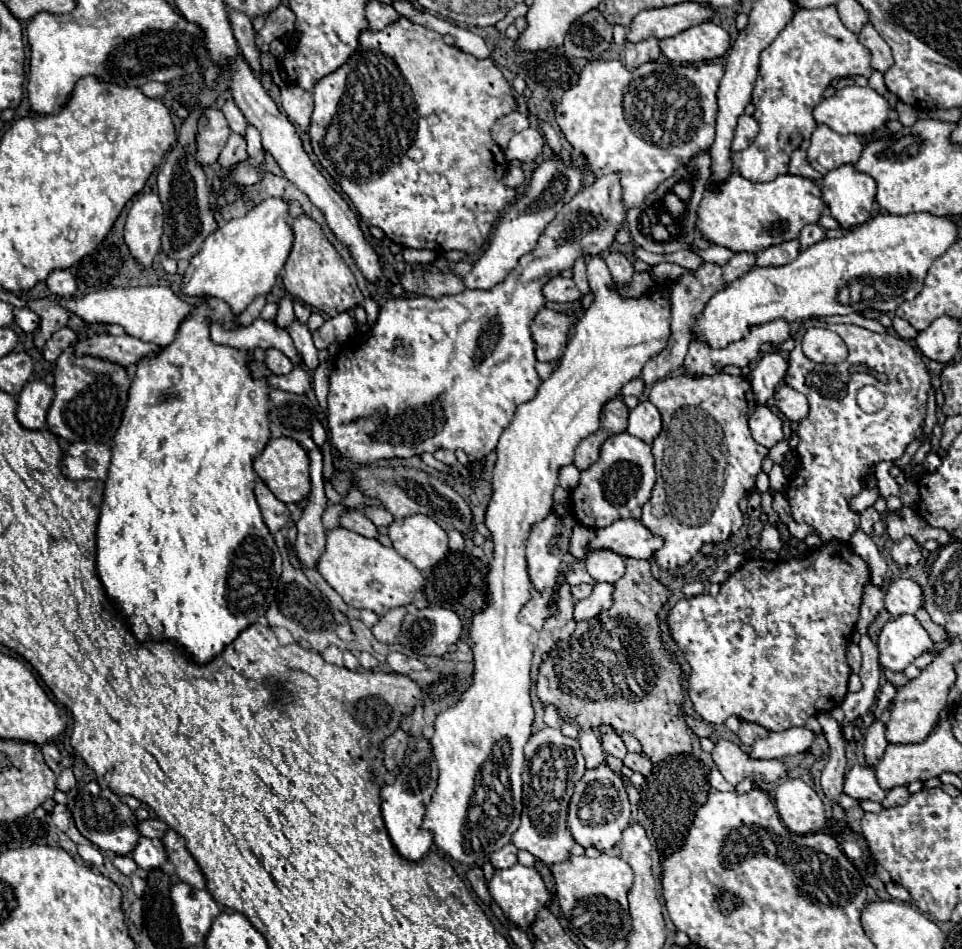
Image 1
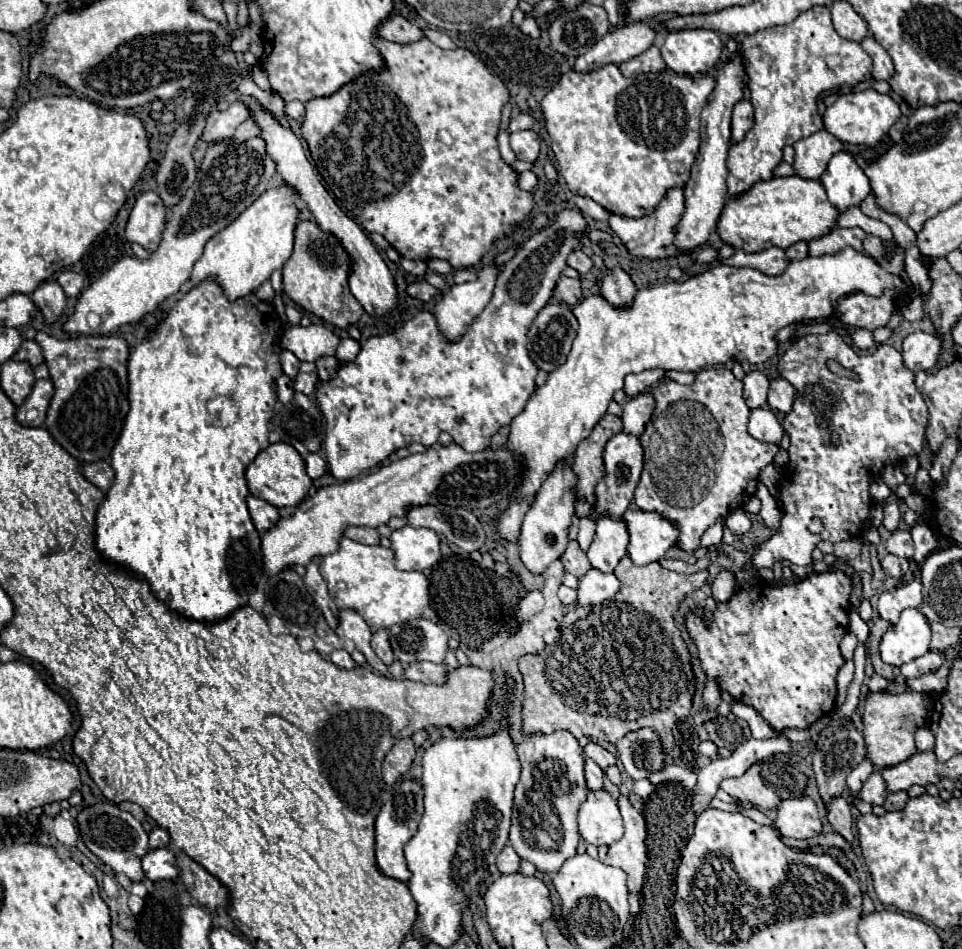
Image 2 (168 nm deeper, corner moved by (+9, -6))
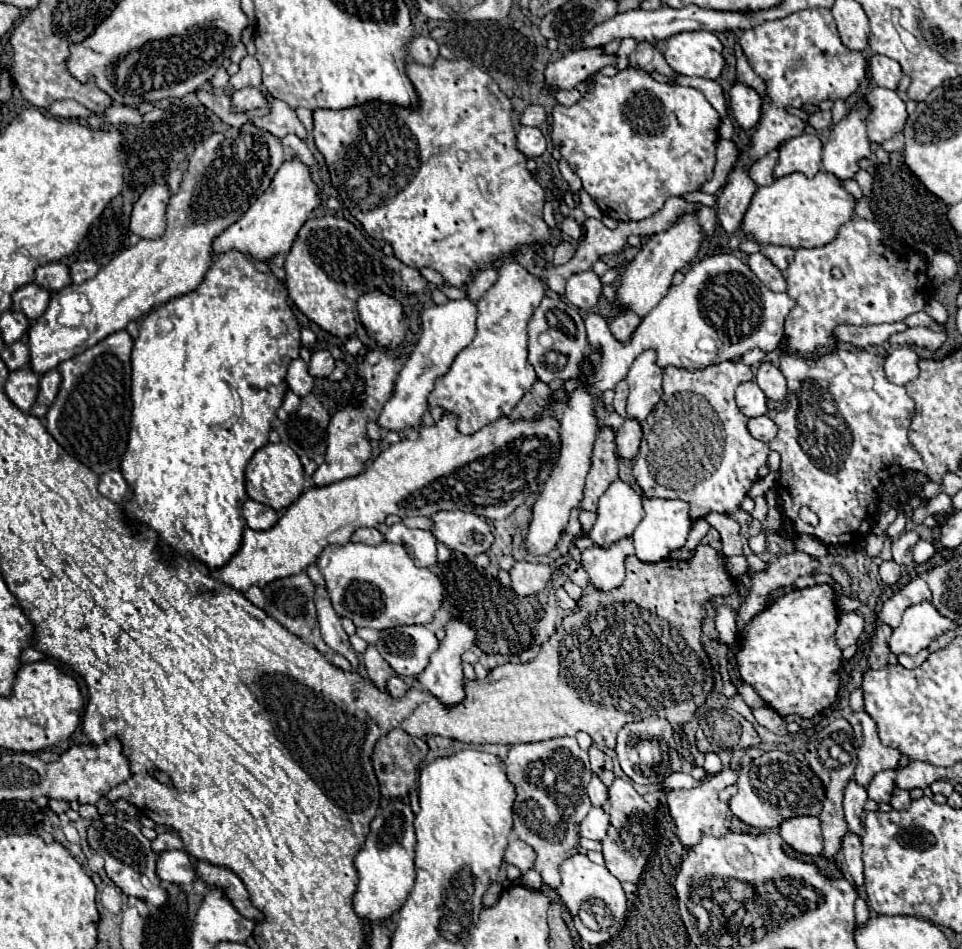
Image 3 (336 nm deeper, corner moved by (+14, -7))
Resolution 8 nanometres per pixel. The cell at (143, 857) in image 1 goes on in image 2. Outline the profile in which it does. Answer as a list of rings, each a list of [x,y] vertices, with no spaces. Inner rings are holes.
[[[157,848],[153,852],[147,852],[141,858],[141,866],[145,872],[145,878],[157,882],[157,880],[177,880],[177,866],[175,866],[175,856],[171,850]]]

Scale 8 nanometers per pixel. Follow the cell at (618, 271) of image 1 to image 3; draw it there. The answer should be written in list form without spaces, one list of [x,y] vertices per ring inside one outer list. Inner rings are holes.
[[[624,311],[624,313],[618,313],[618,317],[612,317],[608,323],[610,323],[610,331],[616,337],[616,341],[626,343],[626,341],[630,341],[632,333],[640,325],[640,317],[636,313]]]

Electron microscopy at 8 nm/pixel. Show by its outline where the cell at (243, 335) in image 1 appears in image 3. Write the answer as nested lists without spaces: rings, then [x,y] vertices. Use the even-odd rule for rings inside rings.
[[[300,357],[294,359],[288,367],[288,375],[286,375],[286,381],[288,381],[288,387],[292,393],[296,393],[298,397],[304,397],[312,391],[314,387],[314,379],[310,377],[308,373],[308,363],[302,361]]]

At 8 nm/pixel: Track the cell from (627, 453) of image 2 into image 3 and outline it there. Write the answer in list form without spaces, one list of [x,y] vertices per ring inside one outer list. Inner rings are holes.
[[[626,419],[622,427],[616,431],[616,445],[618,445],[618,455],[624,459],[634,459],[638,455],[642,439],[642,427],[636,419]]]

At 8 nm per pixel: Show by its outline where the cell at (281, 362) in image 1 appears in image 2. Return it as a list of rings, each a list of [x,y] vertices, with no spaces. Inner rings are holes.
[[[281,374],[281,376],[275,378],[275,394],[277,394],[277,398],[279,398],[283,404],[287,404],[287,402],[291,400],[293,388],[291,388],[291,378],[289,378],[289,376]]]

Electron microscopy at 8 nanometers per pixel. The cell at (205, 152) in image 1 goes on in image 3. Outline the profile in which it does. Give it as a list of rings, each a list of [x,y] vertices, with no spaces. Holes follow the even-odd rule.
[[[244,87],[232,93],[232,109],[236,113],[254,111],[260,107],[266,107],[270,103],[272,95],[264,95],[260,87]]]

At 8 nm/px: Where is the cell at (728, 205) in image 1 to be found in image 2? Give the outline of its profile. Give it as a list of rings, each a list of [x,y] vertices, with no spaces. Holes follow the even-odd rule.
[[[801,176],[771,178],[753,184],[747,192],[731,196],[717,222],[717,234],[725,244],[749,254],[773,246],[785,250],[799,240],[809,242],[823,236],[823,232],[833,230],[837,216],[839,212],[831,208],[827,194],[817,180],[805,180]]]

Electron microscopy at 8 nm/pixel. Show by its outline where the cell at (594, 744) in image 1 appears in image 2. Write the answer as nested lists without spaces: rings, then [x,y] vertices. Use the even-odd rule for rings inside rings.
[[[585,756],[585,780],[587,780],[589,790],[595,790],[595,788],[603,786],[603,770],[587,756]]]

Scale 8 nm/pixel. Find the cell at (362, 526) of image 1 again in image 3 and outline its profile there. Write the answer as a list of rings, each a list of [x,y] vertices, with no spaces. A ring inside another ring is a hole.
[[[358,529],[352,535],[352,541],[366,543],[366,545],[380,545],[384,541],[384,537],[382,537],[382,533],[378,529]]]

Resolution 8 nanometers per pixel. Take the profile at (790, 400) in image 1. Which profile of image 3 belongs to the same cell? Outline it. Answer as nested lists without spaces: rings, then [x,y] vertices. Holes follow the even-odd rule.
[[[766,361],[766,363],[762,363],[758,367],[756,383],[758,383],[758,387],[764,391],[764,395],[768,399],[782,401],[786,397],[786,379],[784,379],[782,371],[770,361]]]

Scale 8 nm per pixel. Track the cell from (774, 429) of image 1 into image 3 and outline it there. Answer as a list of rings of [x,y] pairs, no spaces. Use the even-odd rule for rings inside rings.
[[[762,415],[762,417],[754,417],[754,419],[748,421],[748,431],[750,431],[750,435],[754,439],[760,439],[760,441],[768,443],[768,441],[772,441],[776,437],[778,427],[770,417]]]

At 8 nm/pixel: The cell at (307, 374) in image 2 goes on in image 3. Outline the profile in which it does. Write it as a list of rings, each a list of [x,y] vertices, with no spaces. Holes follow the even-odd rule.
[[[320,349],[312,353],[310,359],[310,375],[312,377],[328,377],[334,371],[334,357],[328,349]]]

